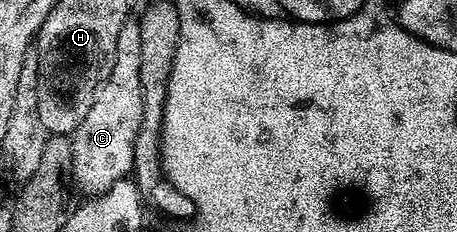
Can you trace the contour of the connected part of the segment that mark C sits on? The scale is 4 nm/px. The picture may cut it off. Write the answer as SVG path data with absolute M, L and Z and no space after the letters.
M127 22L116 38L116 54L110 63L106 81L98 87L92 110L70 136L72 146L73 187L89 198L108 190L118 180L127 179L134 171L136 134L142 121L140 90L140 30L137 23Z

